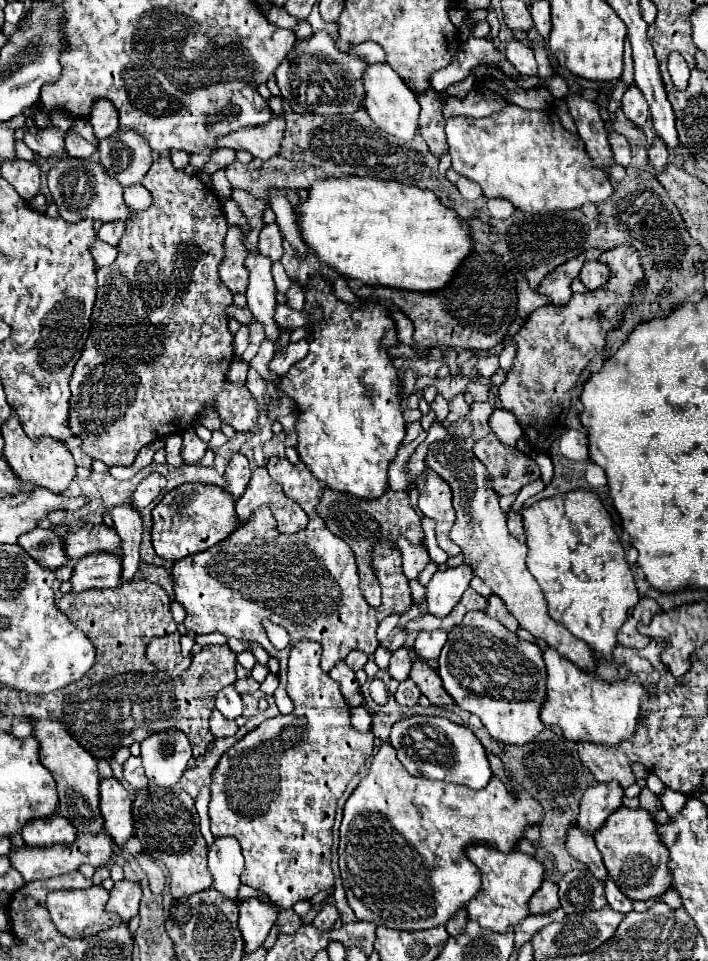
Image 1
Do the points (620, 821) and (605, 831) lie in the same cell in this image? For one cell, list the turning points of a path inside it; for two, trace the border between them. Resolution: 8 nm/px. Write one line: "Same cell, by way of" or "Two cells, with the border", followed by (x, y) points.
Same cell, by way of (616, 831)

